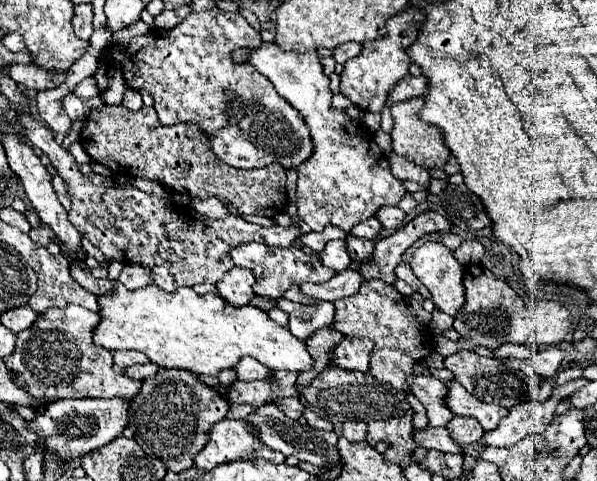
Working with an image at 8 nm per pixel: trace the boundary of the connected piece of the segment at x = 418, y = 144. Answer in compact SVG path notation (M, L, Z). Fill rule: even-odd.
M416 96L404 102L396 102L390 106L392 118L394 118L394 130L390 134L392 138L392 148L398 156L430 170L430 168L444 168L444 164L450 160L452 152L448 150L448 146L444 144L444 134L438 126L428 124L420 118L420 110L424 106L424 96Z

